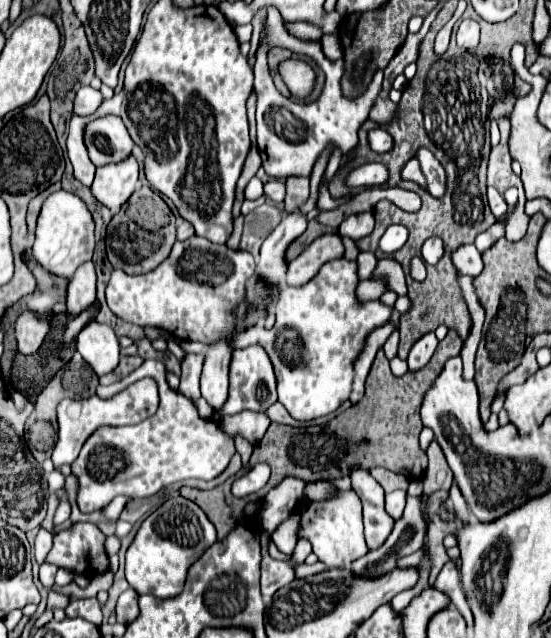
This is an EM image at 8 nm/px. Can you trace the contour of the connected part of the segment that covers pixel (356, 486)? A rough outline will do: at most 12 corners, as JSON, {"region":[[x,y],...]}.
{"region":[[368,470],[350,472],[364,506],[366,544],[384,544],[394,520],[384,510],[384,490]]}

